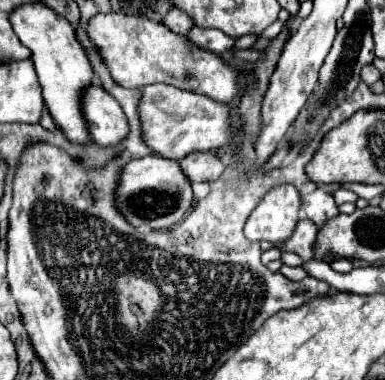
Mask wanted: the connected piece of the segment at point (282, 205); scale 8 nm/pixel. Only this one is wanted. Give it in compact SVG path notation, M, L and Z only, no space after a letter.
M293 184L273 186L251 212L245 224L245 236L257 242L287 240L299 220L299 206L299 192Z

